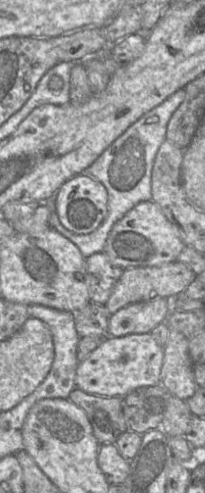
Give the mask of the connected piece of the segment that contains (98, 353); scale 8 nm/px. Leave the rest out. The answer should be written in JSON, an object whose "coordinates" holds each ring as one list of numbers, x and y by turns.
{"coordinates":[[150,333,128,334,121,337,107,335,85,360,79,362,76,369,76,387,97,396,124,397,137,388,160,384,163,358,164,347,160,346]]}

